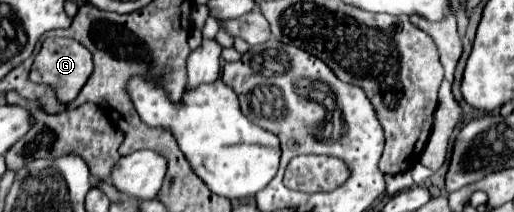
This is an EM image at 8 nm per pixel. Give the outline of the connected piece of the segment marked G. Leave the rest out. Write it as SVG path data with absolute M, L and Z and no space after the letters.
M75 39L69 41L43 41L43 47L39 51L39 55L35 57L33 69L31 69L31 79L35 83L47 83L57 91L57 97L65 103L73 101L73 95L79 95L81 87L85 85L85 81L89 79L89 75L93 73L93 57L89 55L89 51L77 43Z

